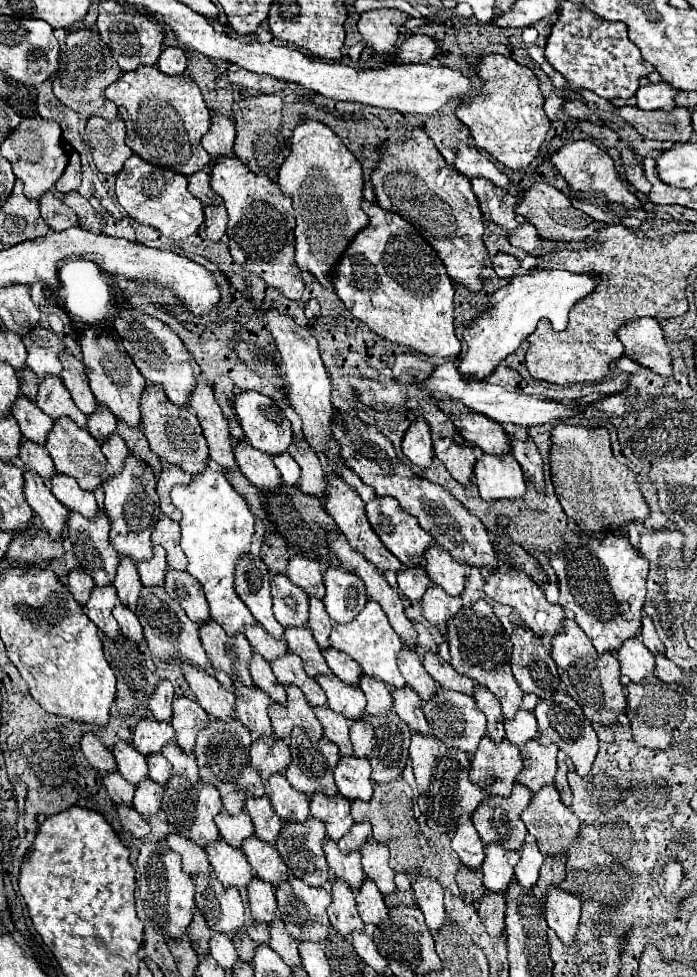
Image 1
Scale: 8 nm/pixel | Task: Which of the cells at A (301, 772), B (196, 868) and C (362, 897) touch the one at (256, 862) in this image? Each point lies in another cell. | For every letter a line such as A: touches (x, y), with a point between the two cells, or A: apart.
A: apart
B: apart
C: apart

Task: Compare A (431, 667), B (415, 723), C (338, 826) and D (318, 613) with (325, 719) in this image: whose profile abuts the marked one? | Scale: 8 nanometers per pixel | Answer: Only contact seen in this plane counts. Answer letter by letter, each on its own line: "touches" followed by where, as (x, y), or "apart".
A: apart
B: apart
C: apart
D: apart

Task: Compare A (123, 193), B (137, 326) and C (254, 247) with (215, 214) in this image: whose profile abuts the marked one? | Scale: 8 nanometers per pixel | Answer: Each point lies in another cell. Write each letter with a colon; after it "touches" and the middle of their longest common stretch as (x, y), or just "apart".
A: touches (203, 216)
B: apart
C: touches (227, 217)

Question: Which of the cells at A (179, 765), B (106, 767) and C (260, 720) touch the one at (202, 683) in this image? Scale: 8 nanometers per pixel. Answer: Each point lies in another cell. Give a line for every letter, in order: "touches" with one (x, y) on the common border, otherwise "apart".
A: apart
B: apart
C: touches (235, 704)

